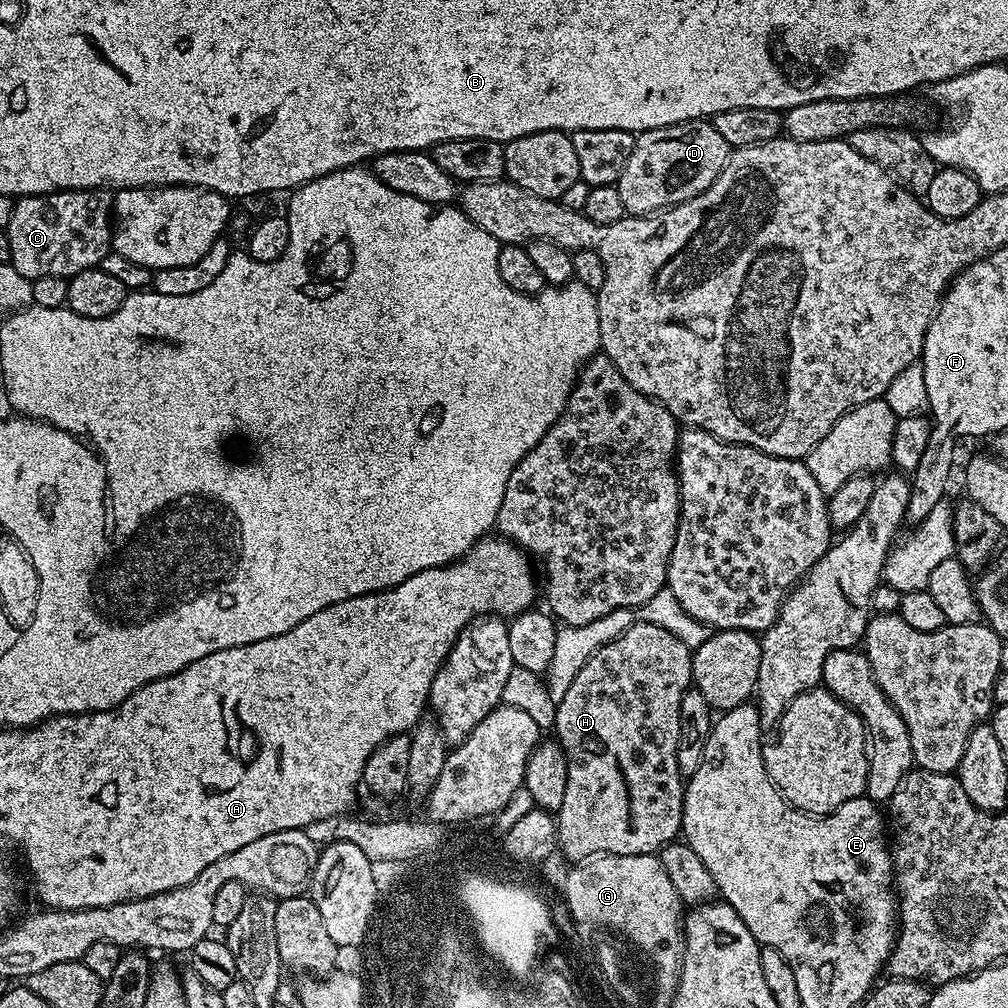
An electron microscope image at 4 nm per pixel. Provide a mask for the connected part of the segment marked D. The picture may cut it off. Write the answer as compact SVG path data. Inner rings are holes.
M707 119L687 120L639 133L634 150L630 150L630 158L626 158L626 166L615 182L625 213L650 216L702 194L722 174L729 155L726 138Z

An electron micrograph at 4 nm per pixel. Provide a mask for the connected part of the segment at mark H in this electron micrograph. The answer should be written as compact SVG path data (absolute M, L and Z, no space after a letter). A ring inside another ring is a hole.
M642 622L630 626L614 642L602 646L578 670L578 678L570 685L570 690L558 701L556 706L556 723L554 736L560 749L566 754L568 777L566 778L566 798L562 798L562 806L556 816L556 842L559 851L565 852L572 862L587 860L597 854L606 856L651 856L659 853L661 848L673 843L681 835L684 827L684 789L685 777L680 774L678 766L678 710L682 706L682 694L688 691L692 684L692 653L670 630L662 630L662 626L654 626L650 622Z

